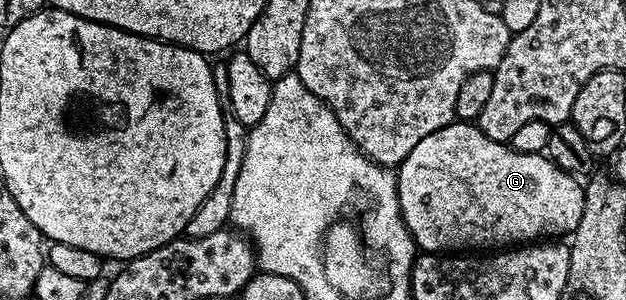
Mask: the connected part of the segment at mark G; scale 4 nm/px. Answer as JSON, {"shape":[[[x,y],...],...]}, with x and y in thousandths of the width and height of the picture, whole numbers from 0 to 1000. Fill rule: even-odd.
{"shape":[[[746,400],[719,407],[711,427],[679,453],[660,507],[634,557],[634,603],[637,610],[637,717],[644,723],[644,750],[657,780],[658,800],[671,837],[684,847],[704,847],[709,840],[784,840],[792,827],[821,827],[831,813],[848,813],[856,800],[880,800],[887,780],[911,783],[928,747],[928,707],[931,703],[933,623],[920,583],[903,573],[883,547],[872,510],[866,513],[829,513],[818,500],[815,483],[794,467],[781,467],[775,440],[768,440],[764,417]]]}

